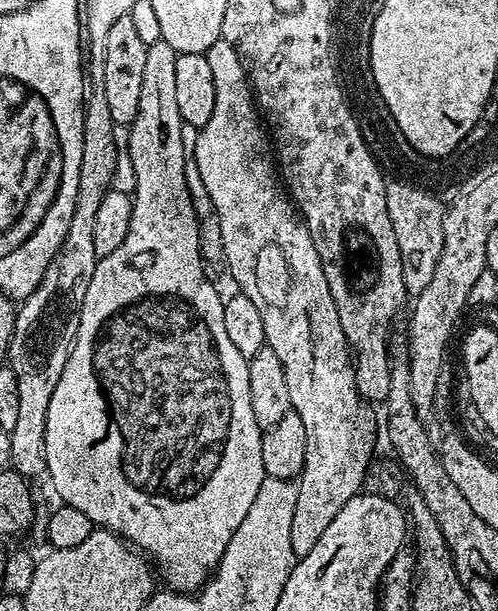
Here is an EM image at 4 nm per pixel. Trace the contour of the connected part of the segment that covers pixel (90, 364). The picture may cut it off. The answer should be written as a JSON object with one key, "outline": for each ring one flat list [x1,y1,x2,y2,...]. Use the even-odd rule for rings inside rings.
{"outline":[[162,39,155,41,155,45,148,49,147,73,143,73,143,97,139,97,139,113,128,128,127,157,134,162,136,175,136,187,131,194,131,225,127,229,127,237,123,237,123,245,119,245,115,253,107,253,98,258,91,285,87,285,87,297,83,297,83,313,79,313,79,333,73,342,71,357,67,357,63,377,59,377,59,385,55,385,51,405,47,405,45,470,47,479,53,482,53,487,61,498,58,500,64,506,87,513,87,517,91,517,98,528,108,529,114,535,121,536,126,543,148,556,156,570,165,574,164,586,168,590,196,593,216,571,227,545,231,545,231,537,235,537,235,529,243,525,243,517,247,517,247,509,251,509,255,493,259,493,259,485,263,485,267,477,263,469,263,429,255,421,255,413,251,410,251,385,247,377,249,361,227,338,227,329,223,325,223,295,217,292,216,285,209,280,209,275,205,272,206,264,201,258,201,221,197,218,197,206,193,203,185,180,187,131,181,122,179,104,175,102,175,61,178,53]]}

